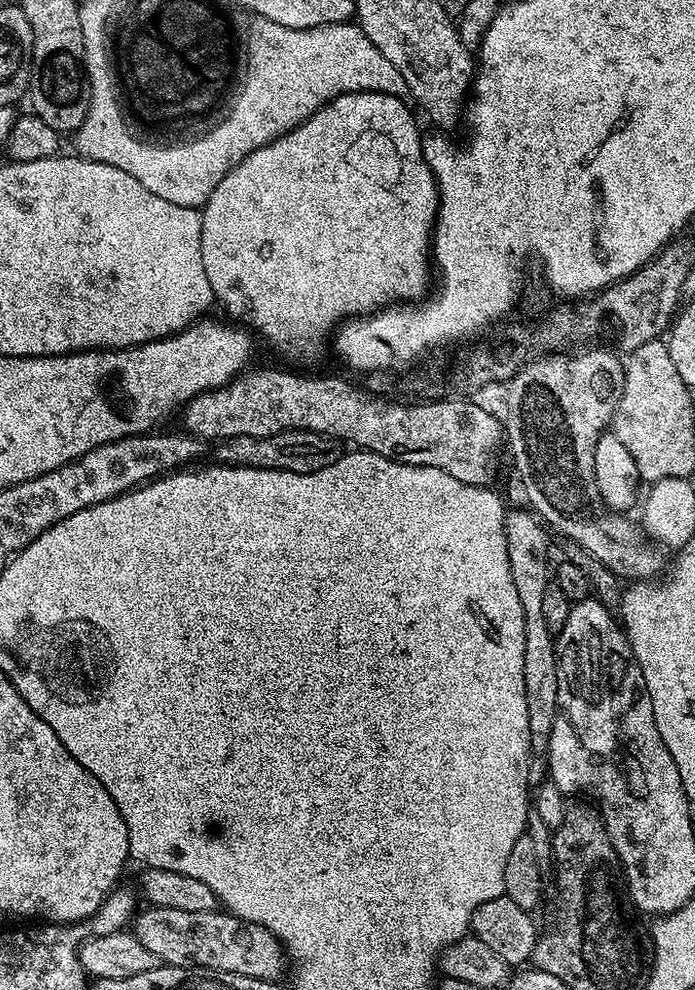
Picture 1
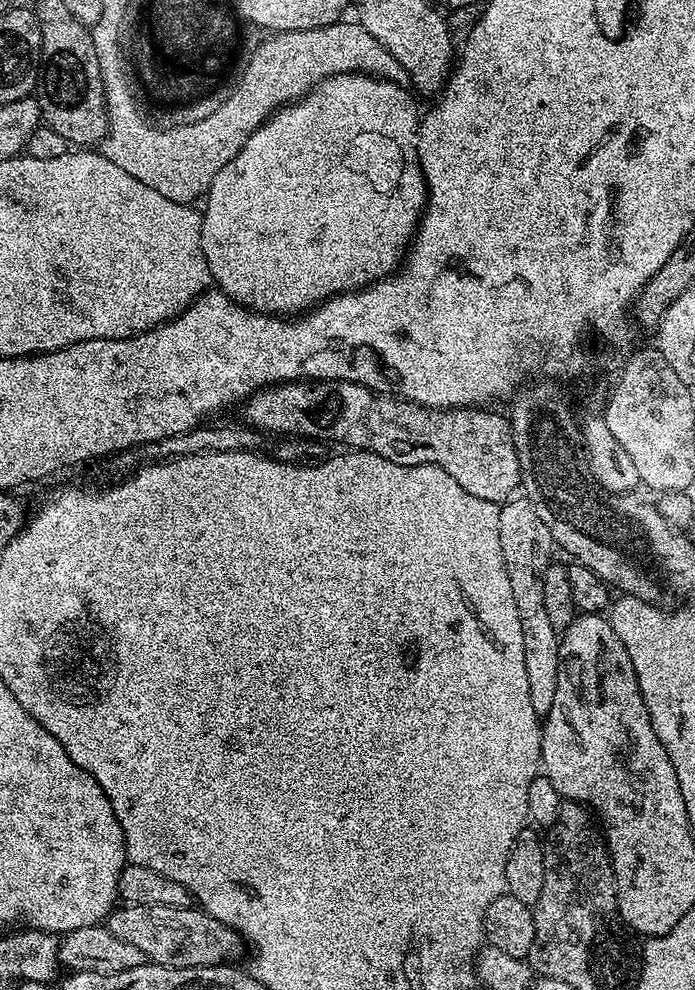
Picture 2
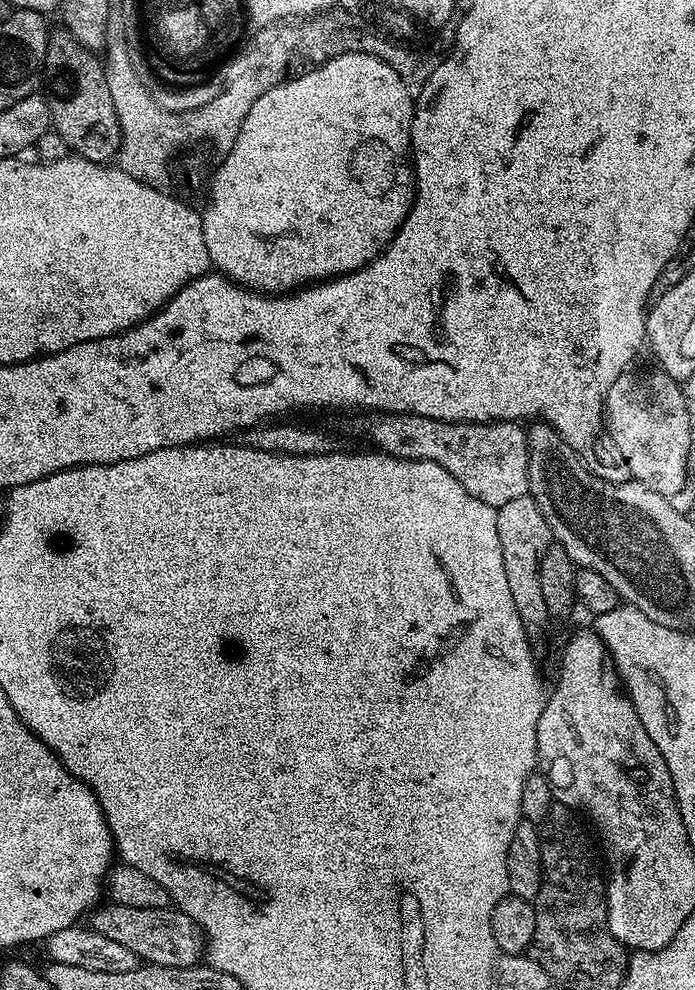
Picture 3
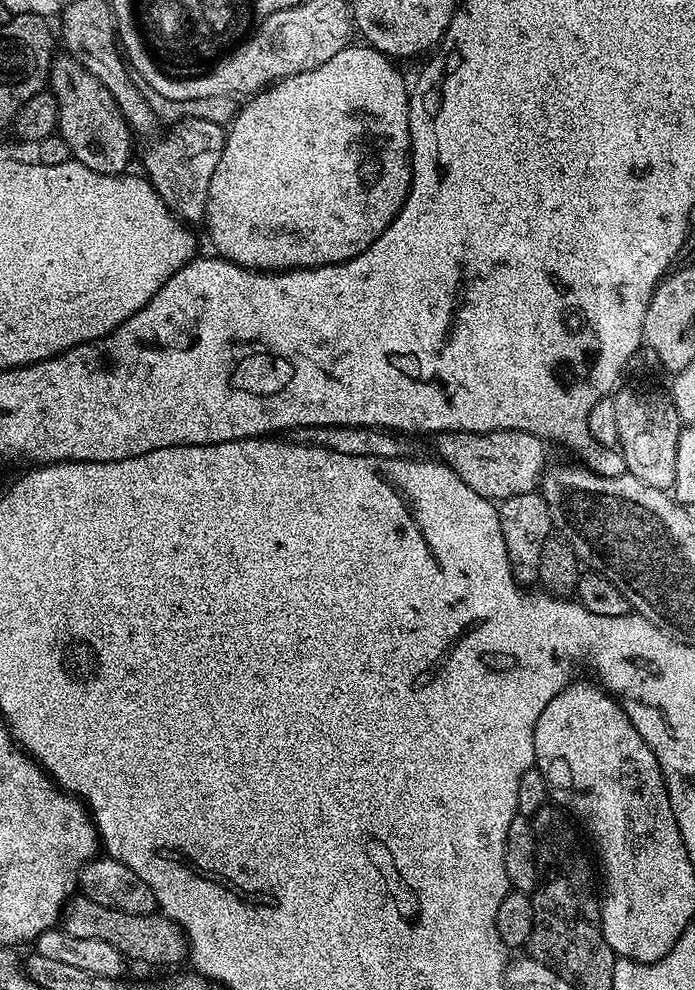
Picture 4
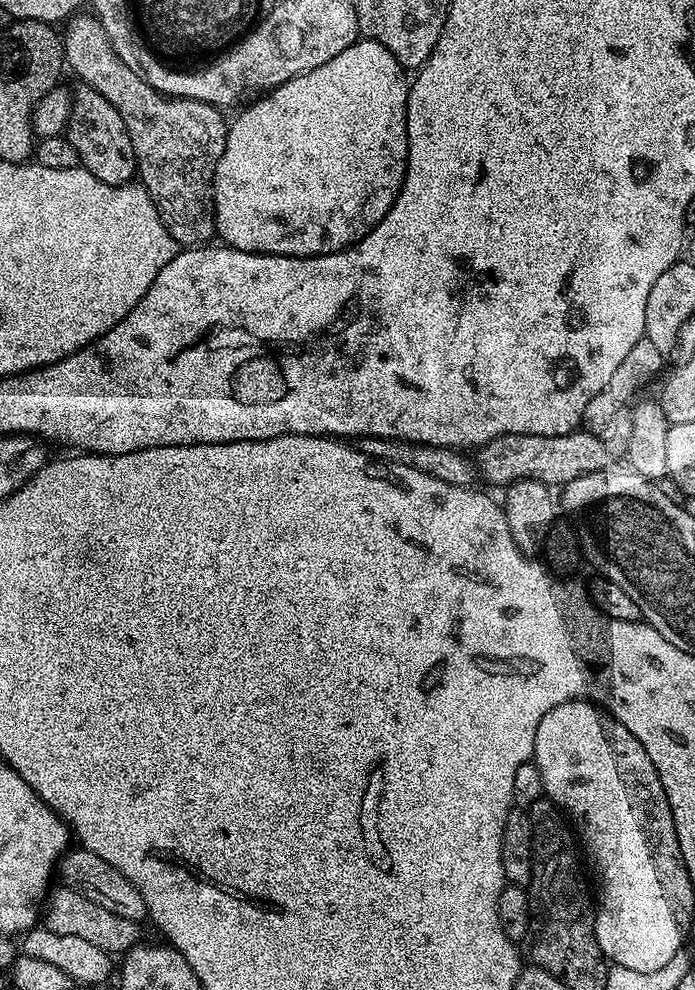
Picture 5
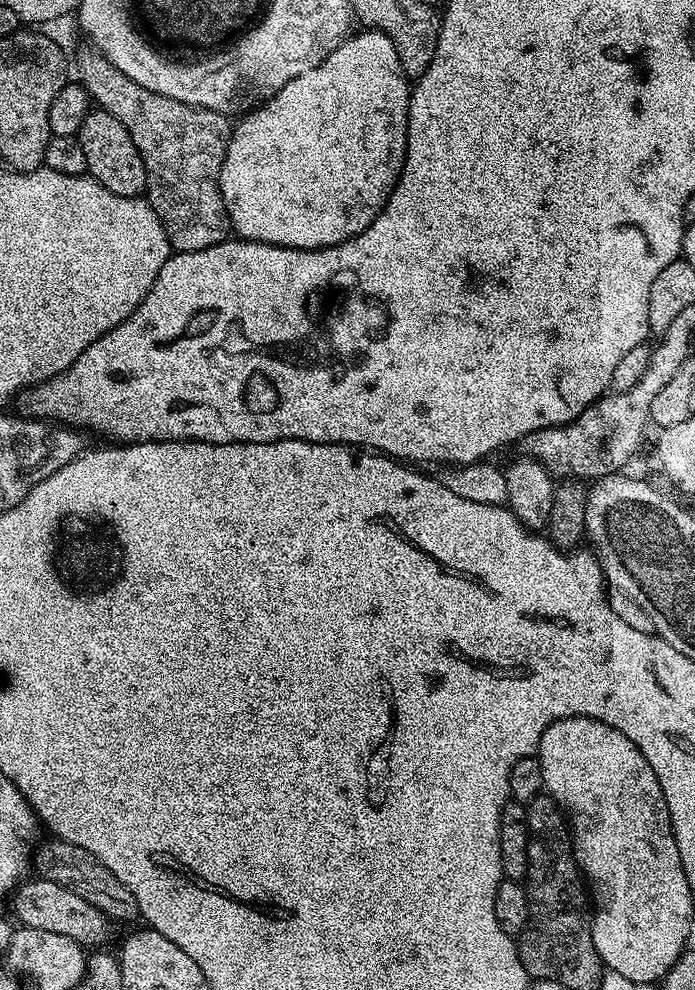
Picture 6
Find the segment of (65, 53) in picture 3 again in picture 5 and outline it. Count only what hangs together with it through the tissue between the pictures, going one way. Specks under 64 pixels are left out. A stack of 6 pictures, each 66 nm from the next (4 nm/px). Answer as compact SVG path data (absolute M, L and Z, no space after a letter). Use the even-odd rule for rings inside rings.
M77 83L72 92L72 113L66 129L70 146L78 150L80 164L87 172L94 174L107 184L127 184L137 175L134 142L126 130L126 122L118 115L118 110L98 94L88 84Z

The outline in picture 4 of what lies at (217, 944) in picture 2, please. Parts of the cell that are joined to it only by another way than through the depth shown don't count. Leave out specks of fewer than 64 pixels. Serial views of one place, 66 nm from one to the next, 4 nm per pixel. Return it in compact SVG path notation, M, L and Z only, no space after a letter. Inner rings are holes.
M76 894L69 899L62 913L62 930L74 938L98 938L110 942L129 961L141 960L144 964L176 964L189 955L188 939L176 921L159 914L122 914L122 910L102 906L90 897Z

